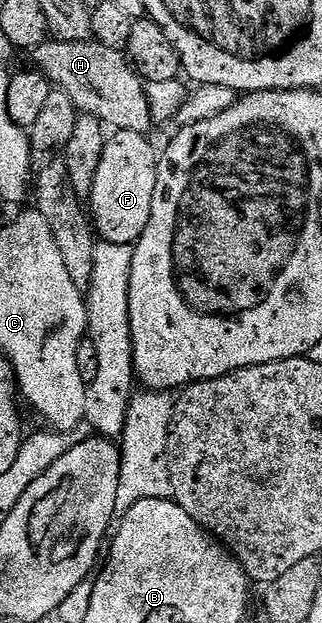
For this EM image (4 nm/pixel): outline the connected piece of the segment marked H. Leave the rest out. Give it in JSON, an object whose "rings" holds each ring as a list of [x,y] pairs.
{"rings":[[[50,39],[32,50],[31,57],[33,57],[32,64],[39,67],[56,88],[67,91],[67,95],[71,95],[71,103],[75,103],[75,107],[81,113],[90,113],[92,117],[98,117],[110,130],[126,129],[132,133],[148,134],[149,128],[154,128],[153,112],[145,94],[146,82],[142,81],[141,76],[137,74],[128,56],[122,50],[103,47],[92,39],[87,41]]]}

